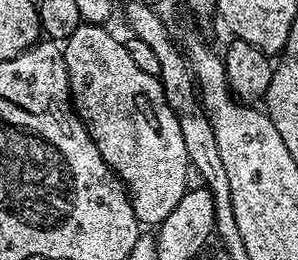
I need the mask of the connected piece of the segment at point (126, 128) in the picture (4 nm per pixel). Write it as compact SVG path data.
M81 22L78 30L74 30L74 34L63 41L72 103L80 119L88 127L94 146L98 146L98 154L102 154L102 158L116 171L116 175L128 189L134 214L141 225L159 226L170 214L170 210L174 210L174 206L182 202L182 194L190 187L190 165L186 146L182 143L182 130L178 126L178 118L174 118L174 110L170 110L166 102L159 79L146 74L146 70L141 70L134 58L130 58L127 43L111 36L108 30L98 24Z

